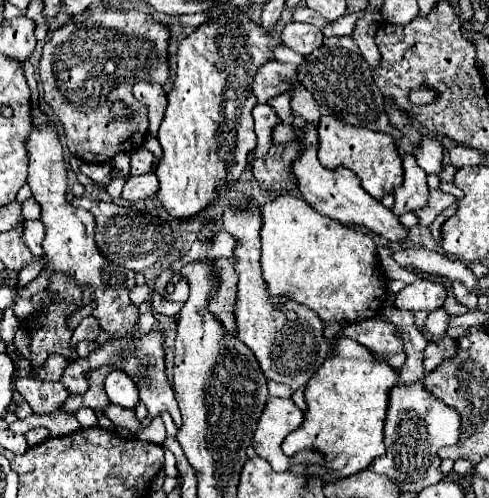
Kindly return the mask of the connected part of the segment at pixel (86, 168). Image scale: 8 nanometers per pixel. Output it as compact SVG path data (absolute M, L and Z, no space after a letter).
M82 162L80 168L78 168L78 172L84 174L84 176L88 176L88 178L92 178L92 180L96 180L98 184L104 186L104 182L108 182L110 164L108 162L106 164L86 164L86 162Z

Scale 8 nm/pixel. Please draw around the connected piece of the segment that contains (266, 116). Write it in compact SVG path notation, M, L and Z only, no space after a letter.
M256 104L252 110L252 118L254 118L254 132L256 132L256 148L254 148L254 158L260 158L268 152L272 140L272 126L278 124L278 118L274 114L274 110L268 104Z

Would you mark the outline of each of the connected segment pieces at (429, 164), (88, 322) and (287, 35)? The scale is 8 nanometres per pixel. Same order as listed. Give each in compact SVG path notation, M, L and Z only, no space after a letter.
M422 136L420 150L414 154L416 164L422 166L428 174L442 172L442 144L432 136Z
M88 316L88 318L84 318L84 320L80 322L80 326L72 332L72 346L76 346L76 344L82 342L82 340L96 340L98 334L100 334L100 330L98 330L98 326L96 326L96 320L92 320L92 316Z
M290 22L282 30L282 42L302 56L310 54L314 48L320 48L322 38L324 36L320 28L312 24L304 24L304 22Z

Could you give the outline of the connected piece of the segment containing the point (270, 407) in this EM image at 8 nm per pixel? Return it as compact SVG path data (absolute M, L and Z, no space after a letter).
M270 398L270 400L266 402L266 406L264 406L264 412L262 412L260 420L258 420L258 428L256 428L256 432L254 432L252 446L256 448L258 456L266 458L276 472L286 472L292 464L318 464L318 462L324 462L324 456L322 456L320 452L316 452L316 450L300 450L300 452L294 454L294 456L286 456L286 454L282 452L282 442L284 442L284 438L288 436L288 432L296 430L296 426L302 424L302 416L304 416L304 414L298 410L298 406L296 406L290 398L288 398L288 400L284 400L284 398Z

